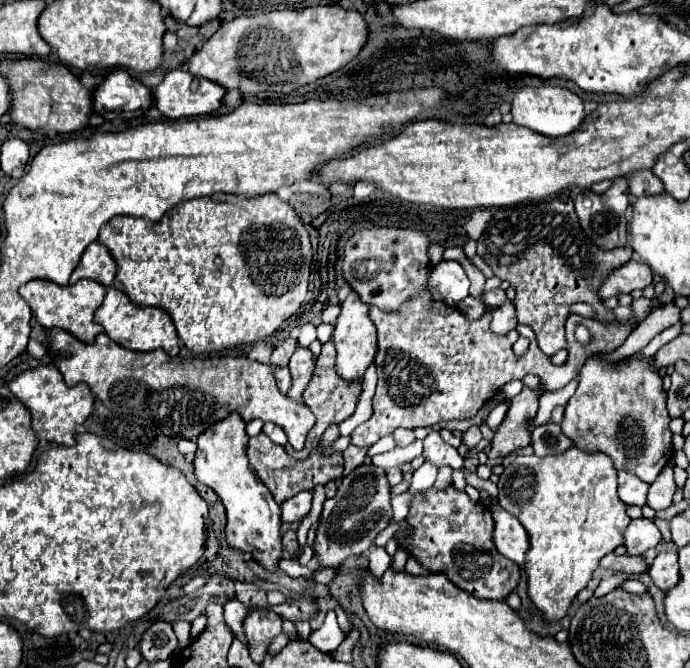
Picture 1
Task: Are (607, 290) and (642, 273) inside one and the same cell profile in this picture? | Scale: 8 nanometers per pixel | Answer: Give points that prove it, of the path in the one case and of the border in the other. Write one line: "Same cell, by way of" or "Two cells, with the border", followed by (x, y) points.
Same cell, by way of (617, 275), (636, 268)

